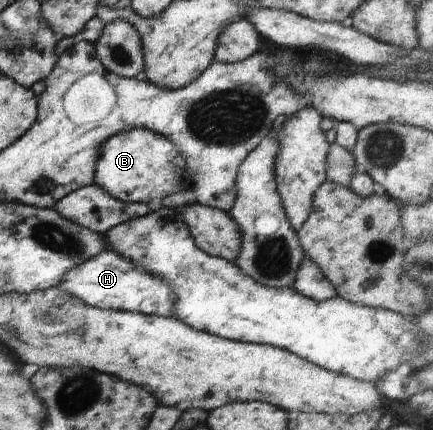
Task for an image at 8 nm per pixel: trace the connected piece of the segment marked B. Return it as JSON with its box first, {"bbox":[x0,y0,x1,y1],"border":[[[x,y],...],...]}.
{"bbox":[92,128,192,210],"border":[[[146,128],[126,129],[126,131],[114,133],[100,145],[92,183],[102,187],[114,199],[126,203],[142,202],[153,210],[160,207],[160,202],[165,197],[192,187],[186,162],[174,147],[174,143]]]}

